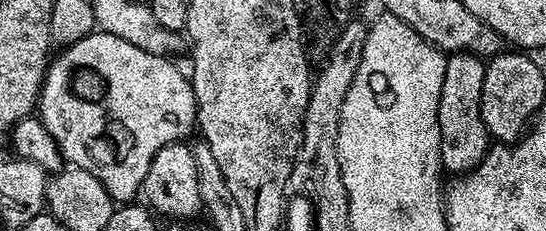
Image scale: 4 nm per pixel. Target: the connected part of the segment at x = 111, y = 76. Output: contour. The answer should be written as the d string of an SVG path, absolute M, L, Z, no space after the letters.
M95 32L76 40L76 44L65 47L59 54L62 54L59 58L54 56L49 59L46 74L42 77L42 89L36 107L37 117L42 119L44 128L48 128L52 140L56 140L63 159L71 167L92 172L92 176L96 176L96 180L100 180L100 184L104 184L104 188L108 188L108 192L114 197L115 203L133 203L139 197L144 176L148 176L148 164L152 164L152 156L156 156L156 152L160 152L160 148L164 148L168 144L186 142L189 139L189 134L195 133L198 109L196 108L194 89L190 87L189 77L183 71L181 74L170 63L173 61L169 57L161 58L152 52L144 52L144 48L136 48L136 44L128 44L128 40L120 40L120 36L112 36L101 32Z

